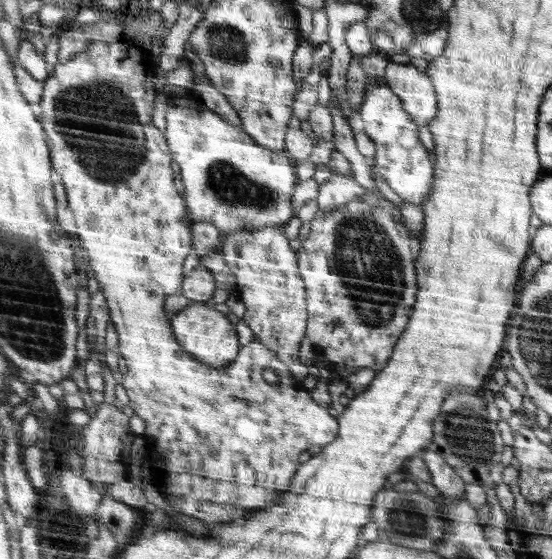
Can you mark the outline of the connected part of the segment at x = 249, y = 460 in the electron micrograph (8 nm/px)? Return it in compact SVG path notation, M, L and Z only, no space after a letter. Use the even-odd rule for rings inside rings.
M135 41L95 42L91 48L76 55L69 63L59 65L53 75L48 78L45 82L40 115L46 126L46 133L52 140L55 169L63 176L64 184L68 189L70 208L76 215L75 230L90 257L90 266L107 299L112 321L120 333L121 355L128 364L128 372L124 375L123 385L130 397L130 407L145 421L145 439L149 438L153 445L151 451L153 451L153 463L155 463L153 467L157 471L153 474L156 477L156 488L167 499L167 503L170 503L171 509L181 515L189 515L208 524L235 521L235 519L241 519L243 523L243 519L251 515L251 511L277 505L281 495L289 489L291 477L295 475L297 467L303 463L303 451L311 451L311 447L327 447L327 443L331 443L339 435L339 415L331 415L331 411L327 411L327 407L323 407L323 403L319 403L319 399L311 395L311 387L295 379L290 368L278 358L275 351L271 351L271 348L257 339L239 350L239 359L235 358L235 363L231 362L229 369L213 369L209 365L195 361L174 335L171 319L166 315L165 299L170 295L179 295L182 291L183 279L187 278L187 256L191 255L194 248L191 245L191 225L196 221L191 217L191 212L187 207L187 196L183 194L183 191L179 191L181 177L179 171L175 171L175 160L171 154L174 151L170 151L170 144L163 127L155 126L155 107L159 107L159 87L155 87L156 68L157 62L149 55L149 49L137 45ZM265 369L273 369L277 377L281 377L279 387L275 387L277 384L271 385L263 380L261 373Z

